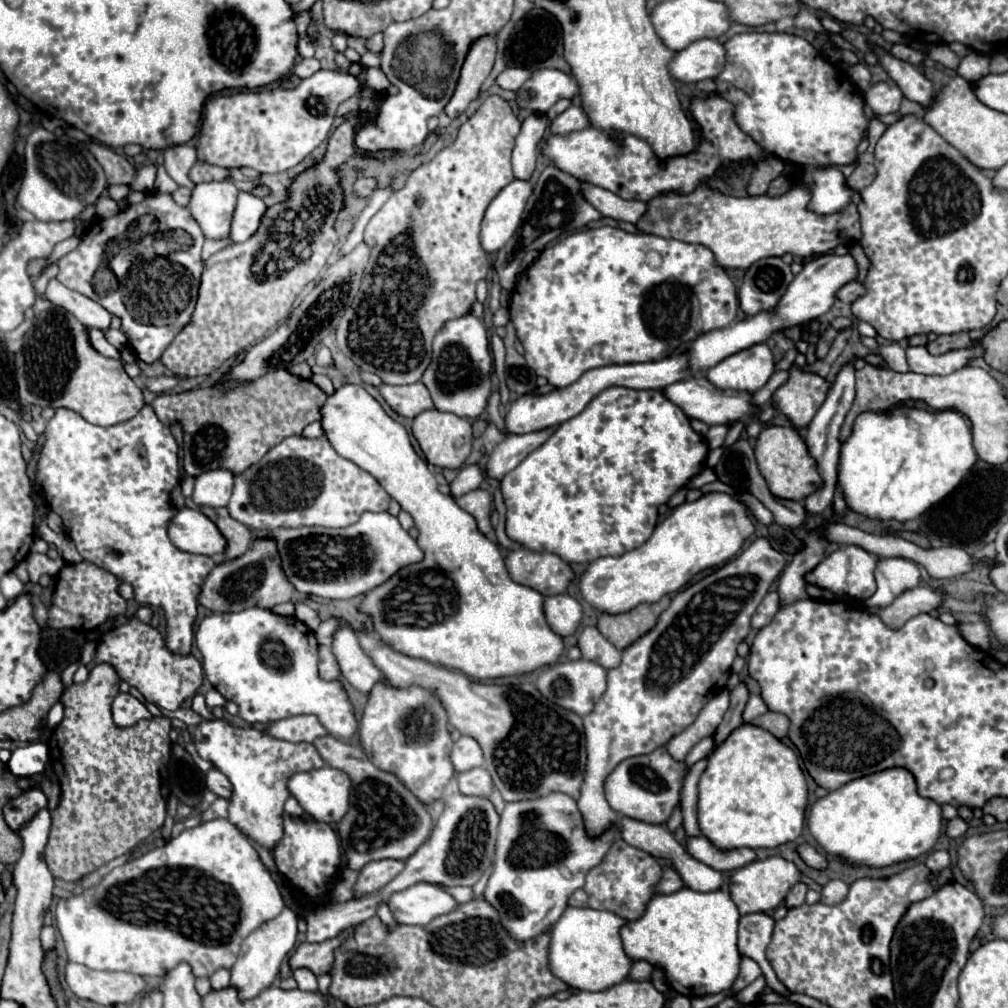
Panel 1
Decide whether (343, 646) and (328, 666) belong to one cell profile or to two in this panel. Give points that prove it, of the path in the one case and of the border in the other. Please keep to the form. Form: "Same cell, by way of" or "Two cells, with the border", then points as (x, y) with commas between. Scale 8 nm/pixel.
Two cells, with the border (331, 646), (332, 650), (334, 651), (334, 654), (336, 655), (336, 660), (338, 661), (340, 667), (342, 679)

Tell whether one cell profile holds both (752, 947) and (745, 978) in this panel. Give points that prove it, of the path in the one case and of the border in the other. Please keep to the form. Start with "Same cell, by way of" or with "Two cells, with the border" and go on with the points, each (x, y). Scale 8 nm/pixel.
Two cells, with the border (741, 957), (748, 957), (752, 960), (755, 960), (760, 965), (763, 974)

